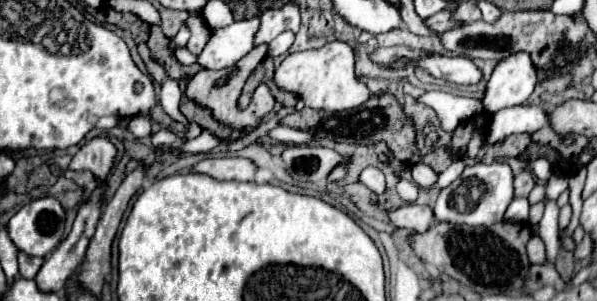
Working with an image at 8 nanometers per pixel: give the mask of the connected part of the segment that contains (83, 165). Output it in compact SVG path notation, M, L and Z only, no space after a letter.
M93 137L81 145L81 149L73 157L73 165L77 169L89 169L95 177L103 179L115 163L115 145L105 137Z

